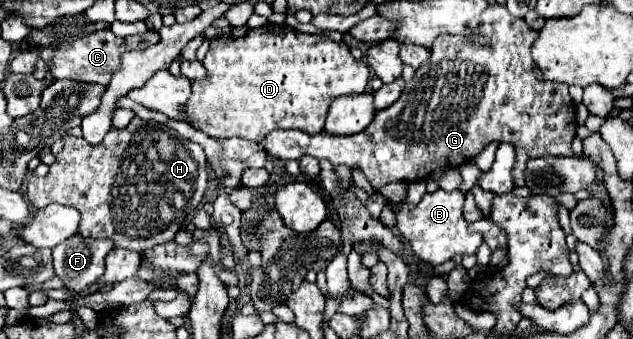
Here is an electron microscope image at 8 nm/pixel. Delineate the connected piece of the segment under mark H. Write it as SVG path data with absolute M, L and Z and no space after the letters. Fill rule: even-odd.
M135 116L135 118L129 122L129 126L125 126L125 128L111 128L111 130L107 132L105 140L103 140L101 144L97 144L97 146L85 142L85 138L75 138L75 136L71 136L71 134L63 136L63 142L65 142L65 146L63 146L63 150L57 154L55 162L51 164L49 174L43 176L43 178L37 178L37 176L31 176L31 178L29 178L29 182L27 182L27 198L29 198L29 202L31 202L35 208L45 208L47 204L53 204L53 202L75 206L75 208L81 212L81 224L79 224L79 234L81 234L81 236L113 238L117 248L127 248L127 250L149 250L149 248L153 248L153 246L157 246L157 244L165 244L165 242L173 240L175 232L177 232L177 230L183 226L183 222L185 222L187 218L191 218L191 214L195 212L195 206L201 204L203 192L205 192L205 188L207 188L205 152L203 152L203 148L201 148L197 142L181 140L179 134L177 134L173 128L165 126L165 124L159 124L159 122L155 122L155 120L145 122L145 120L141 120L139 116ZM165 206L169 206L169 220L159 220L159 212L165 210Z

